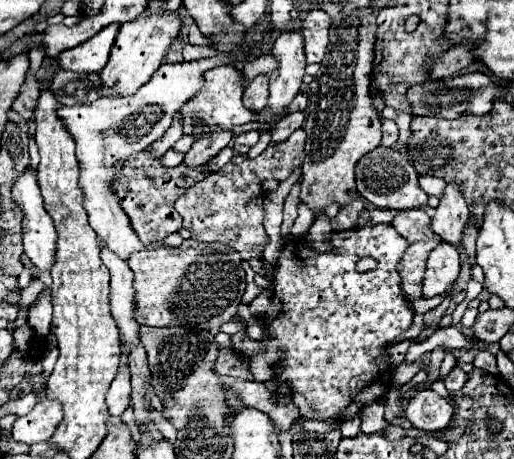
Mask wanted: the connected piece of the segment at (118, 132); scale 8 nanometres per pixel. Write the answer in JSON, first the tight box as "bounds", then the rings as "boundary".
{"bounds":[59,18,273,260],"boundary":[[[265,18],[253,28],[249,28],[243,36],[243,42],[237,50],[217,52],[213,58],[201,58],[193,62],[179,62],[179,64],[161,64],[159,70],[151,76],[149,82],[145,82],[135,94],[131,96],[105,96],[89,104],[77,104],[77,106],[61,106],[59,118],[63,124],[67,124],[67,130],[75,138],[77,144],[77,158],[81,166],[81,188],[85,192],[85,210],[89,214],[89,224],[111,252],[115,252],[121,260],[129,260],[129,256],[137,250],[143,250],[145,246],[139,242],[137,234],[133,232],[129,218],[125,212],[121,212],[121,206],[117,204],[117,196],[111,192],[111,184],[115,178],[115,170],[111,168],[117,160],[127,160],[135,152],[147,148],[155,140],[159,140],[165,130],[173,122],[173,114],[191,100],[205,84],[203,72],[223,66],[223,64],[241,64],[251,62],[261,56],[261,44],[265,42],[265,36],[273,32],[271,20]]]}

